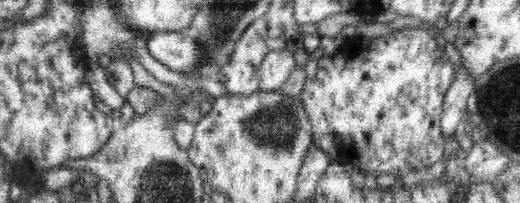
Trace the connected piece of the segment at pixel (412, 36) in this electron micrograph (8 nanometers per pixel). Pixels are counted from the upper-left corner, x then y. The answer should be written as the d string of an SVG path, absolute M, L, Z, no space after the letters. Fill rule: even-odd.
M419 26L403 28L387 37L347 40L338 55L319 57L315 79L305 80L299 98L314 136L335 137L341 164L353 165L359 171L373 173L376 177L390 173L398 180L415 169L422 170L443 159L446 141L440 128L440 113L446 91L453 83L453 75L453 63L435 37ZM337 57L347 58L343 66Z

